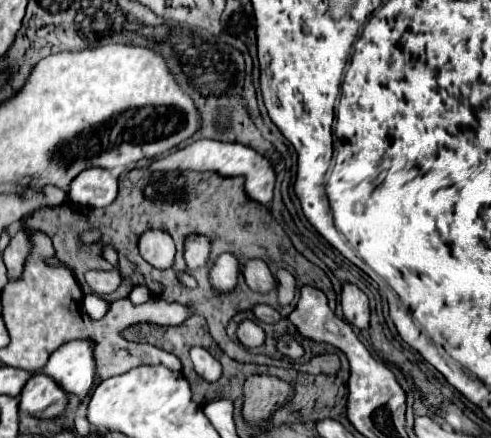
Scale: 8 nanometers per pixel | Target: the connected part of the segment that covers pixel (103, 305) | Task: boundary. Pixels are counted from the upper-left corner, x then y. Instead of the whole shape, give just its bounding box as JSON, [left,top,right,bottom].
[83,293,108,320]

